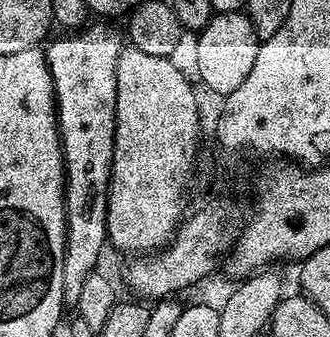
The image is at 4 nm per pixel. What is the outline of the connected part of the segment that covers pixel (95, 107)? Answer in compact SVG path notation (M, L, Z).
M93 21L88 25L65 33L62 39L54 41L50 47L44 48L45 60L51 73L53 92L57 98L57 127L61 131L61 152L65 158L65 256L63 257L63 289L65 290L66 304L75 305L79 301L79 289L87 282L87 277L98 270L97 262L101 259L101 250L107 247L109 230L107 229L107 205L109 204L109 180L113 177L113 138L115 137L115 121L117 120L117 66L119 65L119 53L123 46L123 35L112 27L109 21Z

